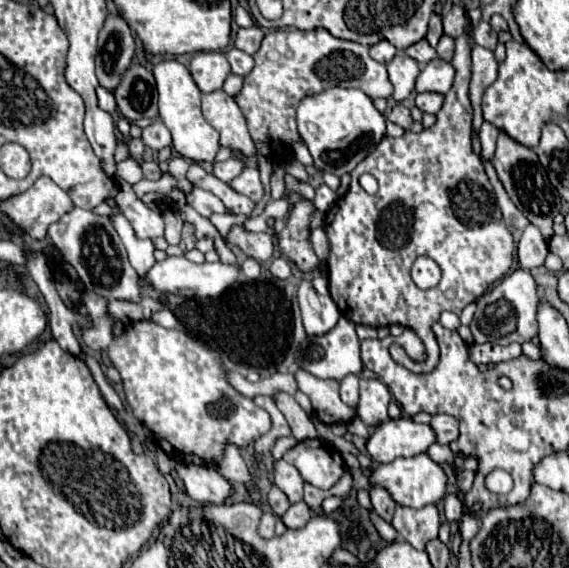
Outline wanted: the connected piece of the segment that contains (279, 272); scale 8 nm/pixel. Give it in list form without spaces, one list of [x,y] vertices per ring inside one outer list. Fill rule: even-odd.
[[[277,256],[277,258],[271,260],[269,270],[271,270],[271,274],[273,274],[275,278],[279,278],[279,280],[287,280],[287,278],[291,276],[291,268],[289,268],[289,264],[285,264],[285,260],[283,260],[281,256]]]

